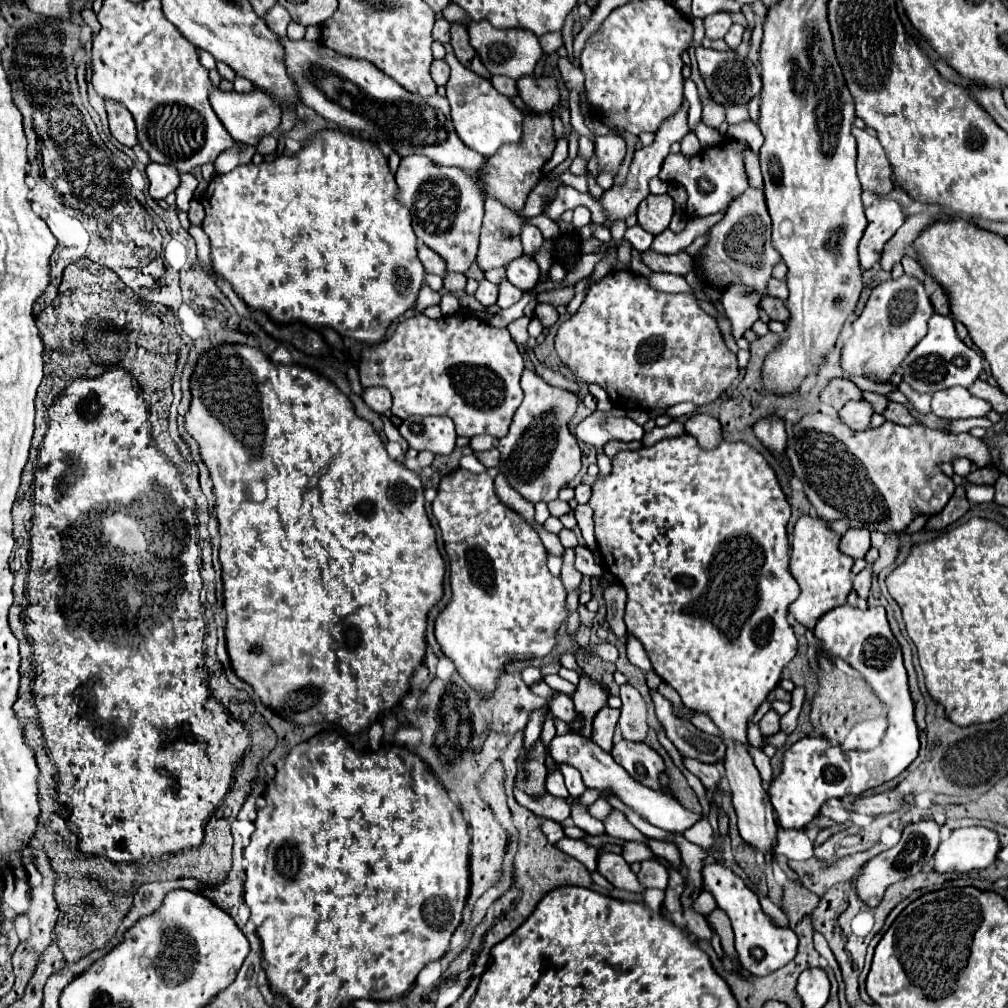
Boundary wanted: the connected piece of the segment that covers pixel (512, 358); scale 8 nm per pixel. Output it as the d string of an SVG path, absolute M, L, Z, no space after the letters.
M419 314L401 320L391 338L363 348L359 362L361 386L387 388L393 394L391 412L397 418L407 420L409 416L449 416L455 422L457 434L467 438L479 434L503 438L507 434L511 418L523 400L523 390L519 386L521 372L523 356L507 328L493 328L471 314L451 314L439 320L429 320L427 316Z

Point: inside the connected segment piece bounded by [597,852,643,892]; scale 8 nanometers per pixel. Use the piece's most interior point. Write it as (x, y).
(614, 868)

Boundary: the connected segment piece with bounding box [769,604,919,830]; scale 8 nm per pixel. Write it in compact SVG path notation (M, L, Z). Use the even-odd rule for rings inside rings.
M847 604L839 606L821 616L813 634L819 640L819 650L825 658L839 658L851 668L861 670L861 676L877 692L877 698L889 706L889 728L883 742L867 752L843 750L822 737L806 737L795 742L783 758L781 774L769 786L771 804L777 812L779 826L785 830L805 828L829 798L843 798L849 794L859 796L893 780L917 758L919 752L919 728L915 722L915 704L909 692L907 670L903 666L901 646L885 618L885 608L877 606L859 610Z

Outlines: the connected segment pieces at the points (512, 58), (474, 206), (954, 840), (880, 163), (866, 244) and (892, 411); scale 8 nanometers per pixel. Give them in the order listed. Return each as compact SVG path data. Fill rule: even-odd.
M489 20L469 22L467 30L469 30L471 46L475 48L481 62L485 64L485 68L493 76L501 74L501 76L507 76L507 78L513 78L513 80L519 80L523 76L531 76L533 70L535 70L535 64L543 56L539 40L533 32L527 32L527 30L497 30L497 28L493 28L493 24Z
M419 154L401 160L395 180L399 186L397 200L411 212L417 240L443 256L449 272L467 272L479 250L479 232L483 224L485 194L479 180L459 168L433 164L427 156Z
M985 826L957 828L935 852L937 872L969 872L987 868L997 860L1001 842L995 830Z
M853 128L853 136L857 138L857 172L863 190L869 190L873 194L891 192L893 170L879 140L859 128Z
M875 200L869 208L865 208L865 216L869 224L859 242L859 262L863 270L871 270L881 258L885 242L903 224L905 214L895 200Z
M889 402L883 416L885 416L885 420L891 420L891 422L897 422L897 424L903 424L903 426L921 424L915 416L911 416L911 412L907 410L905 404L897 404L897 402Z

